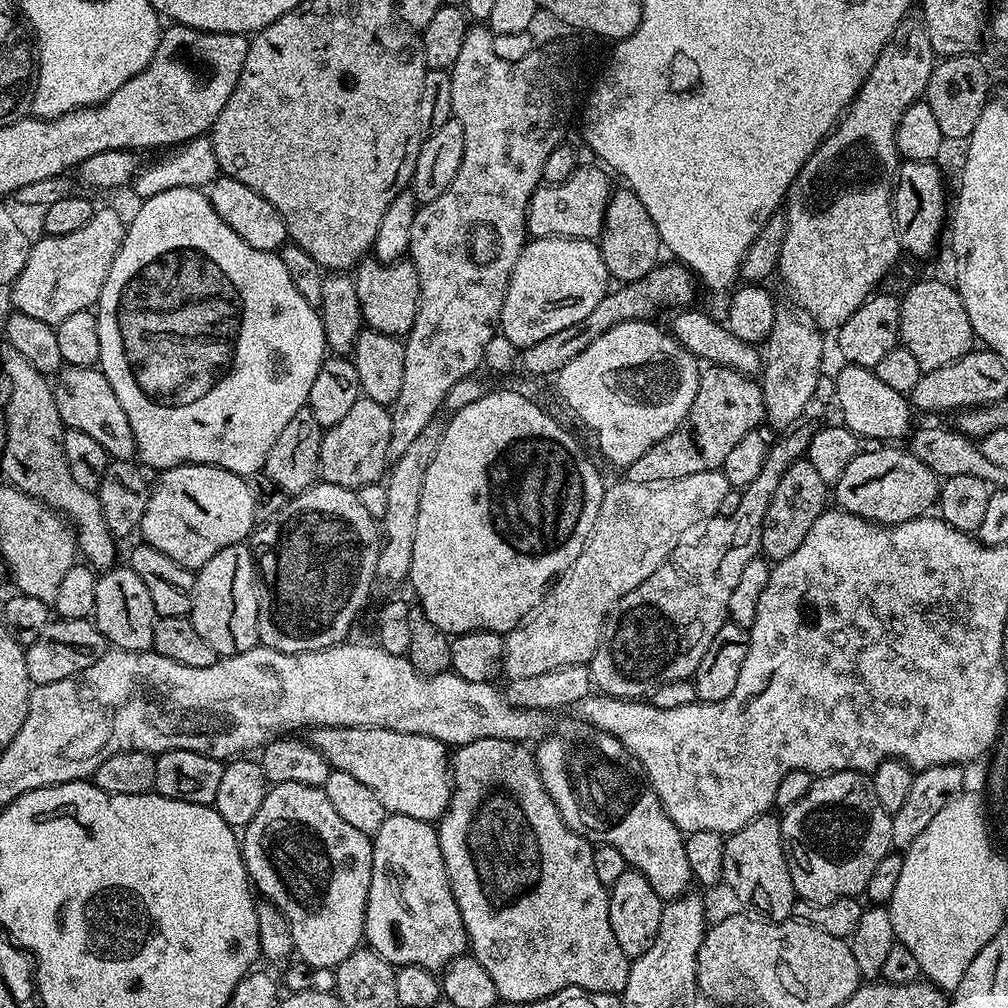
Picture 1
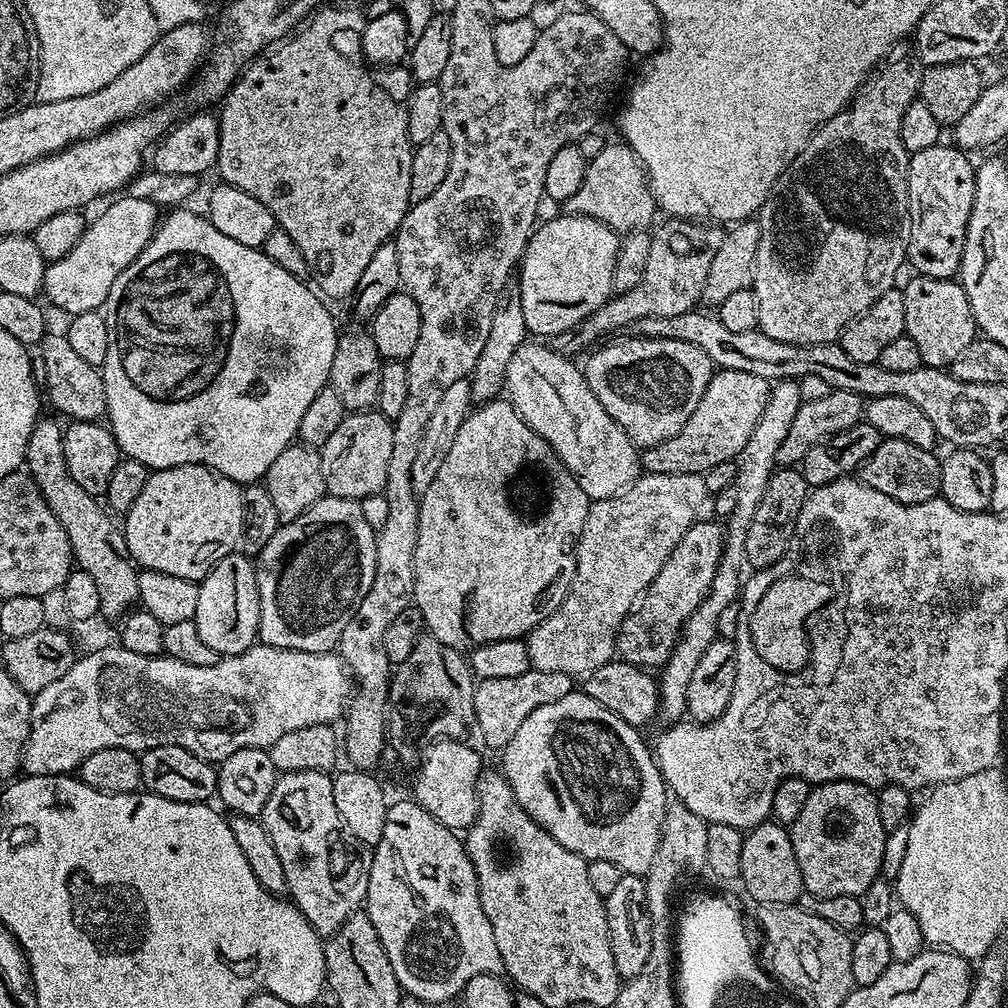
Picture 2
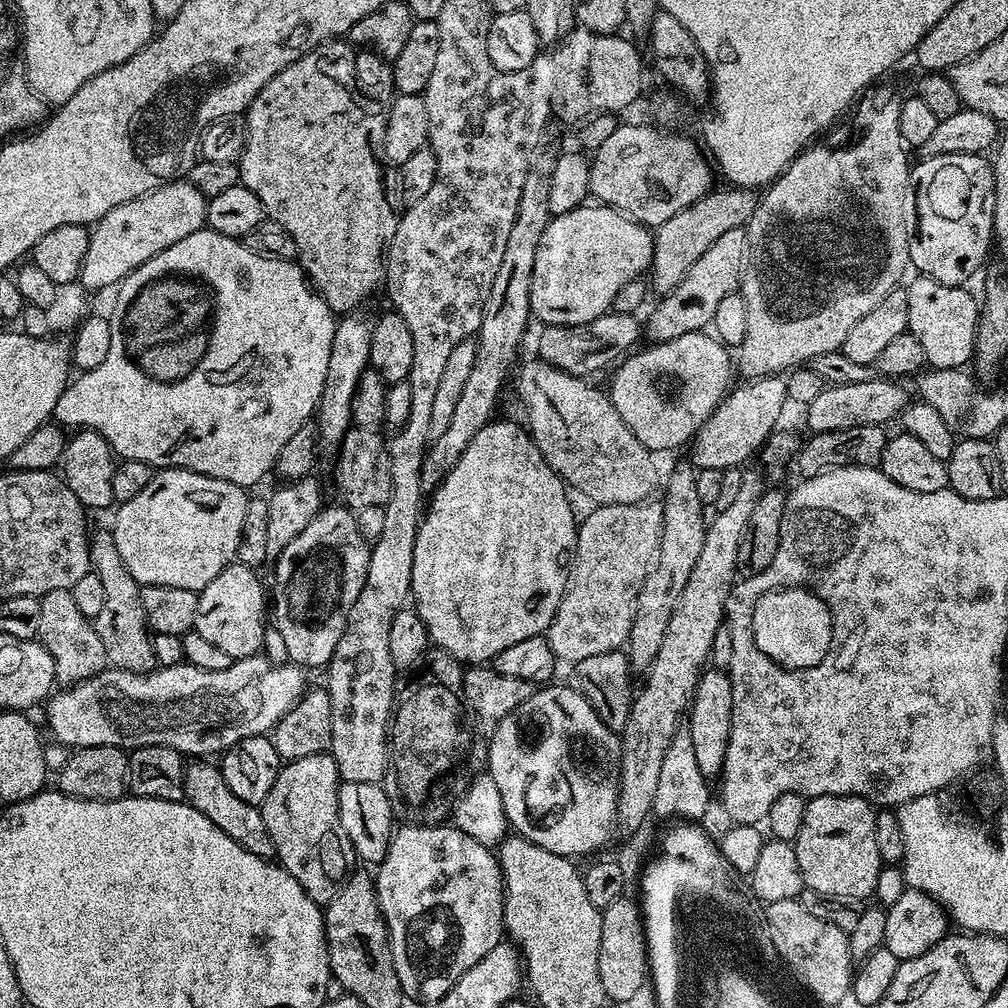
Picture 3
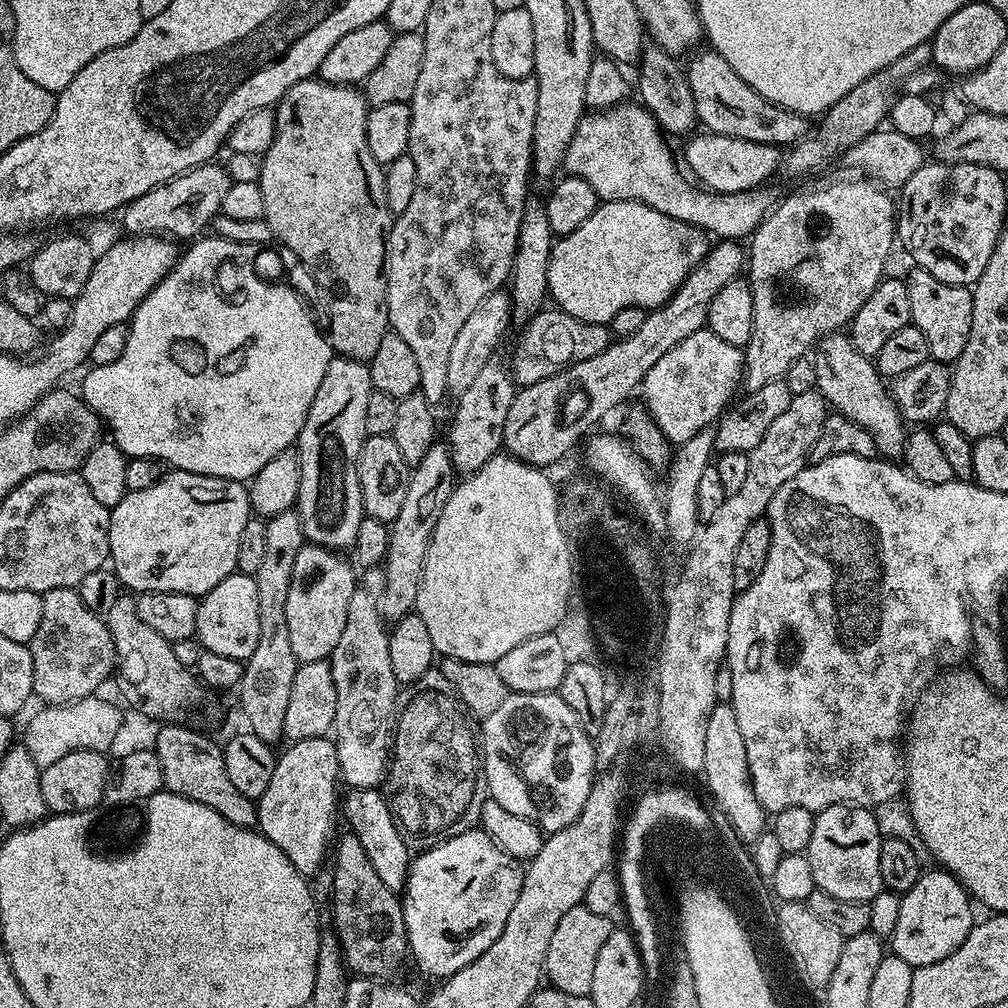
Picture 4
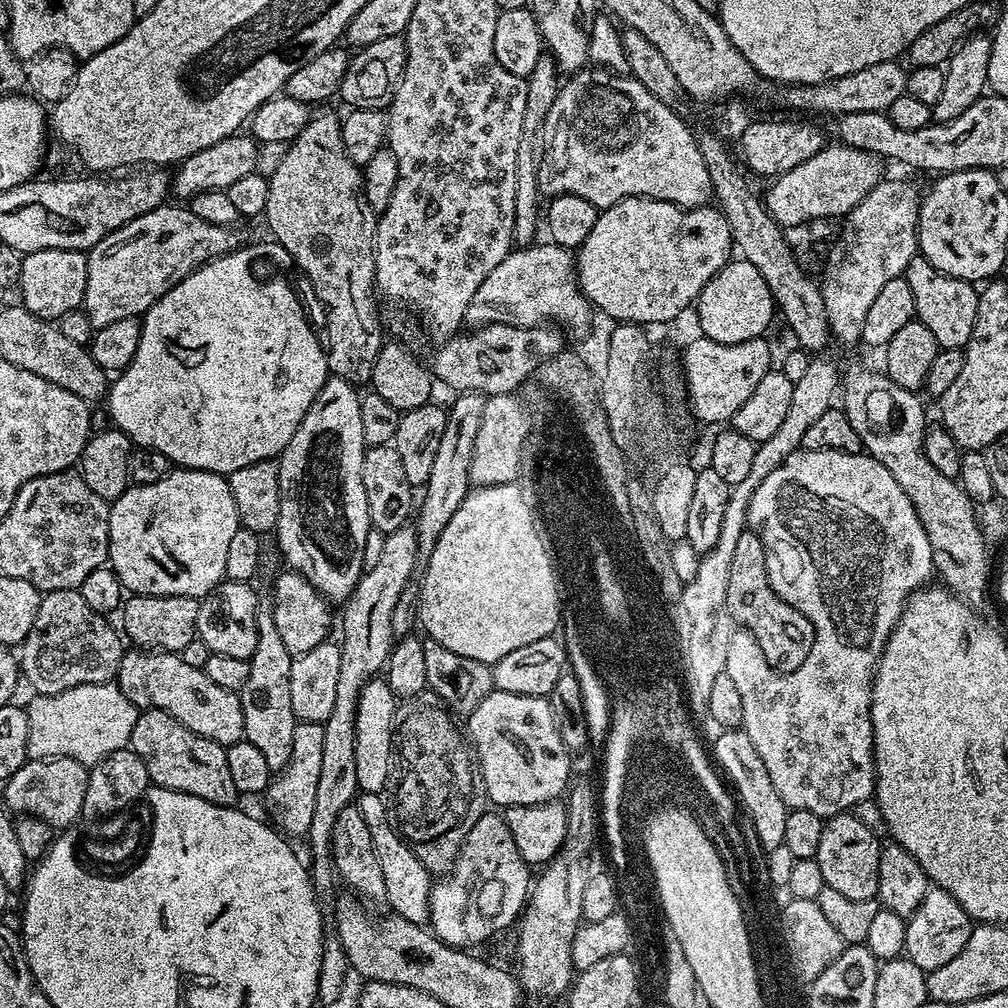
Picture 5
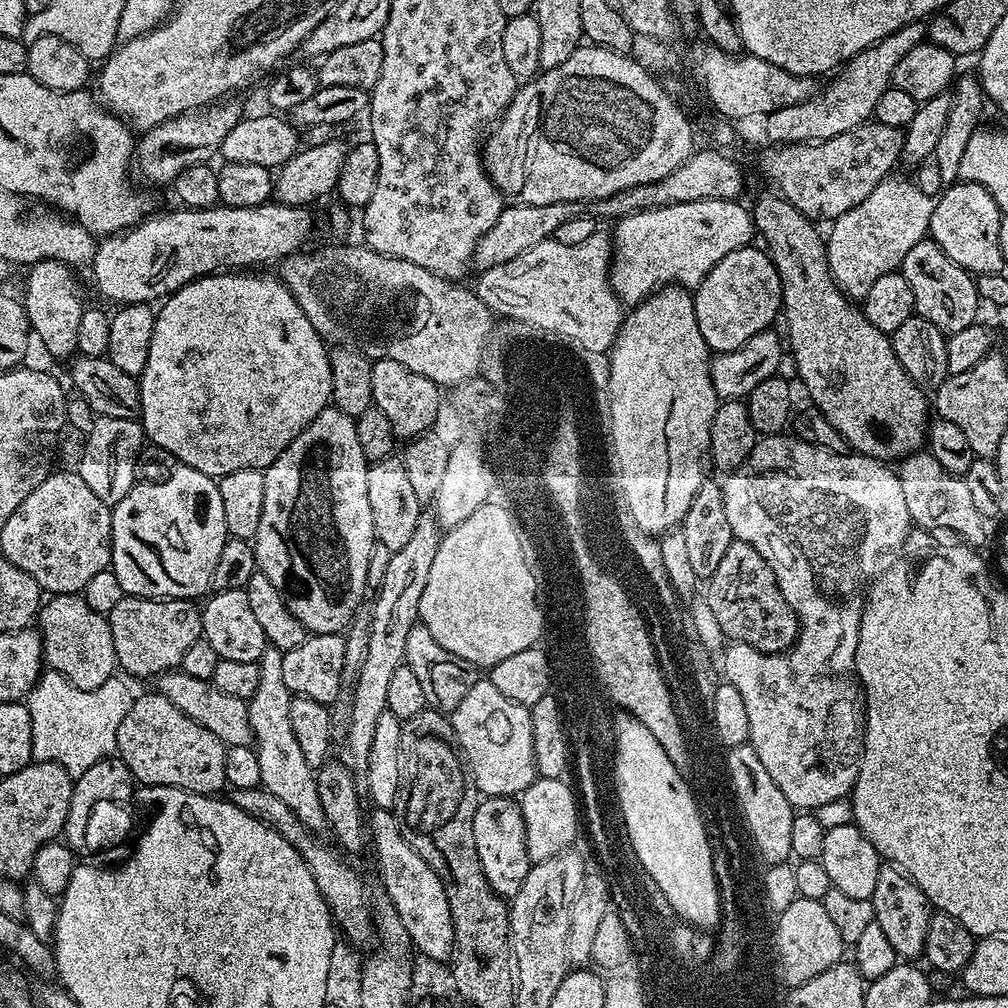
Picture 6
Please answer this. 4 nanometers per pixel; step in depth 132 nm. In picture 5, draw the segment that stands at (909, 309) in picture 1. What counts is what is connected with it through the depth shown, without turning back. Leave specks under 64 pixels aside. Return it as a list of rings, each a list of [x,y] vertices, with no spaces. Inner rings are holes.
[[[919,254],[909,262],[903,278],[910,282],[910,290],[914,294],[916,319],[930,329],[937,345],[940,348],[963,349],[970,334],[974,334],[974,318],[978,318],[980,294],[977,285],[970,280],[942,274],[942,270],[935,268],[925,256]]]

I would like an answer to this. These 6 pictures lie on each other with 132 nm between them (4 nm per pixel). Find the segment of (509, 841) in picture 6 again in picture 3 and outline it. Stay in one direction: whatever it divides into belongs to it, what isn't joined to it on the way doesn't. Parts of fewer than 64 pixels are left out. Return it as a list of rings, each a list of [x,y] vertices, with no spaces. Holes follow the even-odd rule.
[[[408,822],[400,827],[393,831],[388,853],[374,872],[378,906],[388,927],[394,970],[405,997],[409,1001],[425,1000],[425,1005],[430,1006],[442,998],[474,962],[486,958],[494,946],[502,943],[505,935],[504,875],[500,873],[500,862],[493,849],[454,826]]]

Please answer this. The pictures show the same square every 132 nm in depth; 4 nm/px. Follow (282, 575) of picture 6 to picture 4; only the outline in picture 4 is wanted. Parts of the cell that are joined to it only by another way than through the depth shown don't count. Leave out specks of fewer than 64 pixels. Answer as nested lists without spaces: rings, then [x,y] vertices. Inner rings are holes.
[[[333,355],[330,366],[326,366],[326,375],[322,377],[322,386],[318,386],[318,394],[314,394],[310,414],[306,414],[306,422],[298,441],[300,481],[294,511],[300,515],[307,543],[321,544],[323,548],[333,550],[351,549],[354,537],[358,535],[358,526],[364,521],[362,490],[356,477],[356,463],[366,439],[366,402],[372,391],[372,375],[365,361]]]

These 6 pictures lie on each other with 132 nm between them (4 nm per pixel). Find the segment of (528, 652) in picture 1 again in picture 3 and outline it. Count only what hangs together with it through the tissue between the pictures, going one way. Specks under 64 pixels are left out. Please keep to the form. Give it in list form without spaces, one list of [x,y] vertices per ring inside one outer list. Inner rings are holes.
[[[649,498],[640,504],[602,504],[593,507],[593,512],[579,521],[576,547],[572,550],[572,562],[568,566],[566,590],[546,633],[548,645],[550,650],[554,650],[557,661],[568,660],[569,665],[574,665],[582,658],[615,652],[627,645],[635,602],[652,568],[663,530],[663,506],[654,501]]]

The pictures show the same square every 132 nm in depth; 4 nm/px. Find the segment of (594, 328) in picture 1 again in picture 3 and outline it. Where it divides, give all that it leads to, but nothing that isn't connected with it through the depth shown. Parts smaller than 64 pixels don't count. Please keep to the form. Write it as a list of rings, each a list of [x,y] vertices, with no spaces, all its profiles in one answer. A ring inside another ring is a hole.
[[[724,186],[724,189],[707,192],[698,202],[686,206],[686,210],[678,210],[674,218],[666,218],[660,228],[655,229],[652,237],[652,267],[650,288],[653,293],[667,294],[674,290],[690,270],[690,266],[713,246],[726,230],[744,228],[748,219],[754,214],[758,196],[753,189]]]

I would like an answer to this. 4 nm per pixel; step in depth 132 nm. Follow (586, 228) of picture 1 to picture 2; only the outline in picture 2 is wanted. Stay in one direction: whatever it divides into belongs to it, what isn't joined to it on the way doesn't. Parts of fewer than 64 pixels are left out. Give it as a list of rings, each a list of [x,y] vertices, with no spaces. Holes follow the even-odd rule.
[[[623,142],[605,143],[602,154],[588,161],[586,178],[582,178],[582,186],[578,194],[574,194],[574,198],[567,200],[566,208],[569,213],[589,216],[602,222],[617,234],[651,229],[652,215],[657,215],[658,212],[644,168],[636,159],[636,155]]]

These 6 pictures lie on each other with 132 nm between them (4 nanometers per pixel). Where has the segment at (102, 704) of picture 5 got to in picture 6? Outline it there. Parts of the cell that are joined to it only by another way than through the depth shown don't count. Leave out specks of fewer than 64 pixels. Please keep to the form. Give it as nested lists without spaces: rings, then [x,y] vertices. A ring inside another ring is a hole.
[[[45,671],[26,700],[31,714],[33,759],[54,761],[75,780],[115,751],[118,726],[129,712],[133,699],[133,692],[116,676],[92,691],[84,691],[74,687],[65,676]]]

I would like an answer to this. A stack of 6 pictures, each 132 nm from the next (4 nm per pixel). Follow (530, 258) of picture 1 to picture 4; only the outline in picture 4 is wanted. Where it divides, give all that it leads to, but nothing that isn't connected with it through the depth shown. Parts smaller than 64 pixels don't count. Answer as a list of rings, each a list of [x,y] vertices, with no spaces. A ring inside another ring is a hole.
[[[605,200],[597,203],[594,214],[590,214],[590,218],[586,218],[586,222],[582,222],[582,226],[578,226],[578,230],[574,230],[570,234],[559,237],[552,245],[552,253],[550,254],[550,266],[548,267],[548,296],[550,297],[557,309],[566,314],[570,314],[574,318],[578,318],[582,322],[590,322],[591,324],[611,325],[614,314],[618,314],[618,310],[622,310],[626,306],[634,306],[637,304],[639,308],[651,310],[665,304],[666,301],[683,284],[683,280],[691,274],[694,269],[702,263],[703,258],[710,249],[710,236],[703,228],[697,228],[695,224],[687,224],[681,220],[670,218],[666,214],[662,214],[658,210],[654,210],[650,206],[646,206],[637,200]]]

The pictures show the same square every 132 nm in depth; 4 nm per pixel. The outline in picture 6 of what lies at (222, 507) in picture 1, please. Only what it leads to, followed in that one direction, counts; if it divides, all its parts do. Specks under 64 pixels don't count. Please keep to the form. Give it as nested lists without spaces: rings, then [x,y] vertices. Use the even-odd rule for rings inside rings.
[[[177,466],[157,484],[133,484],[130,494],[112,508],[112,562],[110,571],[118,578],[122,590],[129,596],[192,600],[203,597],[212,587],[214,566],[222,546],[230,539],[226,513],[222,511],[222,494],[213,477],[193,468]]]

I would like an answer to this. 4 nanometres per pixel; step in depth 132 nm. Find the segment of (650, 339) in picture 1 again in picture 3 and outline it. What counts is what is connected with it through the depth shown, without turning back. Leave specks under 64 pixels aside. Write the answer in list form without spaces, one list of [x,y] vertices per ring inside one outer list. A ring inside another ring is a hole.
[[[704,330],[684,334],[682,338],[674,338],[661,344],[653,343],[648,347],[652,348],[641,347],[625,355],[615,365],[611,373],[612,385],[607,386],[606,393],[634,437],[651,453],[660,454],[670,451],[671,448],[680,448],[683,444],[685,447],[706,422],[706,418],[714,414],[714,410],[720,405],[720,401],[724,399],[733,383],[734,360],[733,357],[732,360],[728,357],[729,349],[721,344],[715,335]]]

